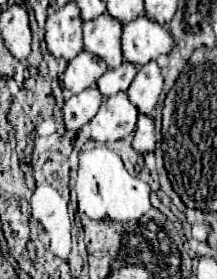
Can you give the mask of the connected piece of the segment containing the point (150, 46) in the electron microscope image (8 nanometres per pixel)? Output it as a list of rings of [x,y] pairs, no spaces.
[[[138,16],[130,24],[124,26],[122,34],[122,52],[124,60],[132,64],[146,64],[156,60],[160,54],[168,54],[174,46],[174,38],[170,30],[166,30],[160,22],[150,20],[148,16]]]

